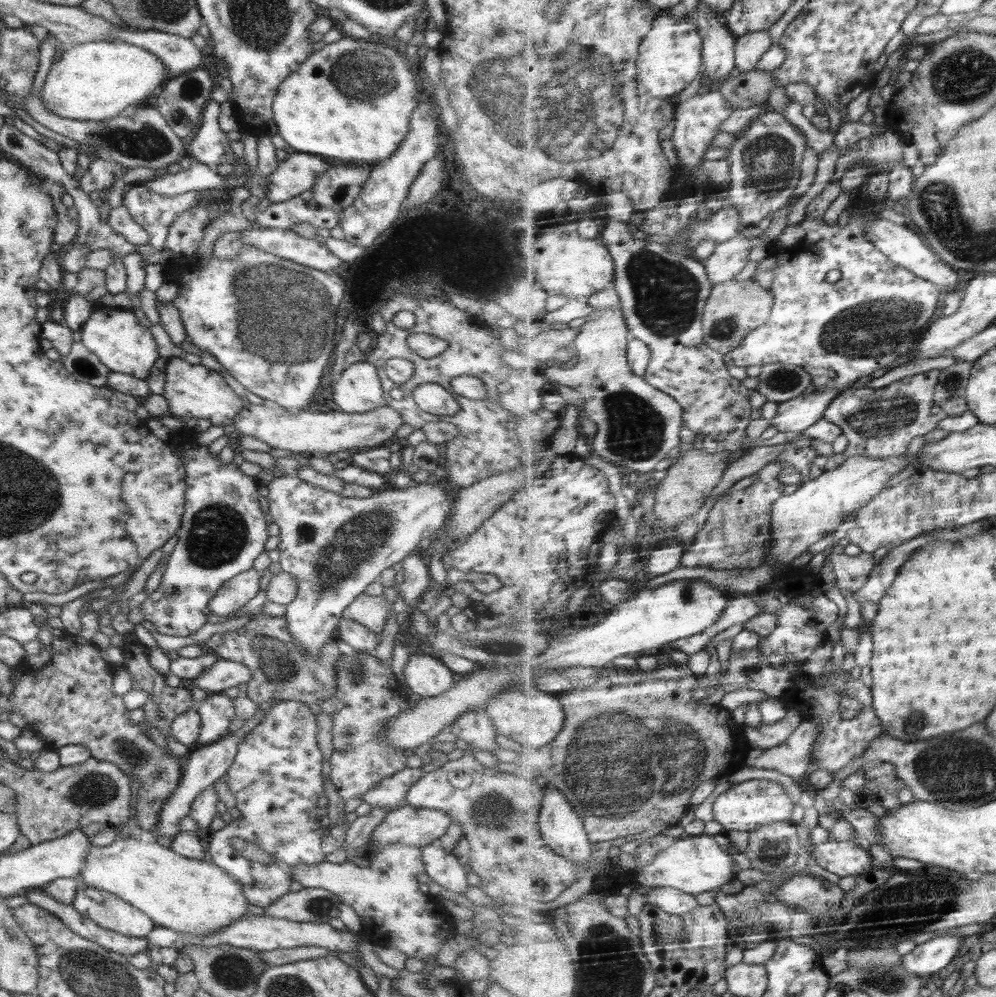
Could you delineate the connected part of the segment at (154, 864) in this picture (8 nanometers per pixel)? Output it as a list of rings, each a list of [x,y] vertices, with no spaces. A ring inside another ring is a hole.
[[[149,837],[116,838],[108,846],[91,845],[80,880],[104,890],[146,914],[155,926],[186,935],[208,935],[248,914],[242,886],[210,860],[191,859]]]

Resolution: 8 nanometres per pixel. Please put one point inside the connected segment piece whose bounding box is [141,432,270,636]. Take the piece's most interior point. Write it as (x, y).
(223, 530)

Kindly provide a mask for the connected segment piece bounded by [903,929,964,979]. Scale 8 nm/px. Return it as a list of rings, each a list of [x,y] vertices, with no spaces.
[[[948,929],[945,934],[917,946],[904,956],[903,965],[908,972],[920,974],[927,979],[944,970],[958,956],[962,946],[962,936],[955,936],[956,930]]]

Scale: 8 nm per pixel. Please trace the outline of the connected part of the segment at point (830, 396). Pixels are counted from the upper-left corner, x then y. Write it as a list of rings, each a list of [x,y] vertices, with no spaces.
[[[843,390],[815,391],[809,396],[788,400],[778,406],[778,412],[771,420],[771,425],[782,433],[805,433],[808,428],[824,419],[826,411],[830,409],[830,404],[843,392]]]

